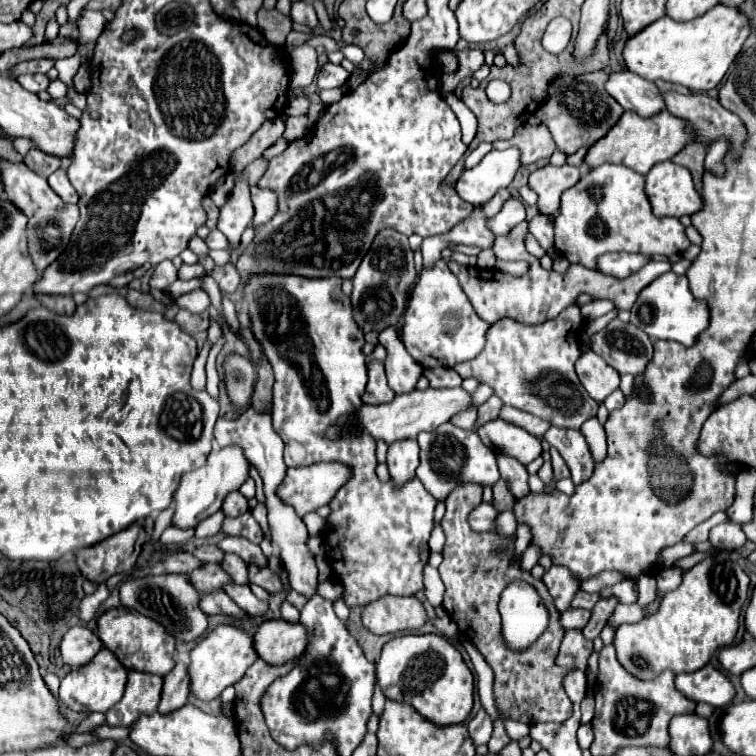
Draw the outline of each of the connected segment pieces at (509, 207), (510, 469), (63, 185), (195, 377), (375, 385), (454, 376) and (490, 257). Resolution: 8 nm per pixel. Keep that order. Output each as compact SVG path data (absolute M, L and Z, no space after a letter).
M512 197L504 201L502 209L492 219L488 219L488 229L494 235L506 235L514 225L518 225L524 219L526 219L526 211L524 211L522 201Z
M498 455L498 465L500 465L500 475L502 475L502 479L508 483L510 493L512 493L516 499L526 497L526 495L530 493L526 467L520 465L516 459L504 457L504 455Z
M56 171L56 173L52 173L50 179L48 179L48 183L50 183L52 189L62 197L64 203L78 203L78 193L76 193L76 189L72 187L72 183L68 181L66 171L62 171L62 173Z
M210 344L203 345L203 348L199 351L198 356L193 364L193 370L191 374L191 385L196 390L203 390L206 386L206 362L211 350Z
M370 361L368 385L366 385L366 393L362 395L362 401L368 405L374 405L374 403L384 403L384 401L392 401L392 399L394 399L394 393L388 387L384 363L382 361Z
M426 369L424 375L430 379L430 387L456 387L462 383L462 377L454 369Z
M492 249L482 250L477 257L477 267L481 269L493 268L496 259L497 258Z

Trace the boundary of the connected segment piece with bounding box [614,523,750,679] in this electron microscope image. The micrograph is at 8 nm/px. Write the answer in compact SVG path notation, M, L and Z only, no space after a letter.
M736 523L712 527L708 541L712 545L710 551L716 553L708 553L706 559L684 571L680 587L662 597L656 613L616 629L616 655L628 673L638 679L650 679L664 669L674 673L698 671L710 661L716 649L734 641L750 585L748 575L732 557L732 553L744 545L742 539L746 539L746 535Z

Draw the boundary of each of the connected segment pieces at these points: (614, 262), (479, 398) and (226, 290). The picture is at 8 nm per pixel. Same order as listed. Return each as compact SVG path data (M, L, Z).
M608 253L600 257L598 261L598 271L624 279L636 271L640 271L648 261L652 261L648 255L640 253Z
M480 385L480 387L472 393L472 407L480 407L490 395L492 395L492 387L490 387L490 385Z
M232 263L216 265L214 271L212 271L212 277L220 285L220 291L224 295L234 293L238 289L238 285L240 285L240 275L238 275L238 271L236 271L236 267Z

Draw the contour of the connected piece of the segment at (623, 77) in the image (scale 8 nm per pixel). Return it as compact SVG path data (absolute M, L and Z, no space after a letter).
M628 71L612 73L606 89L626 111L636 111L640 117L654 117L666 109L658 87Z

